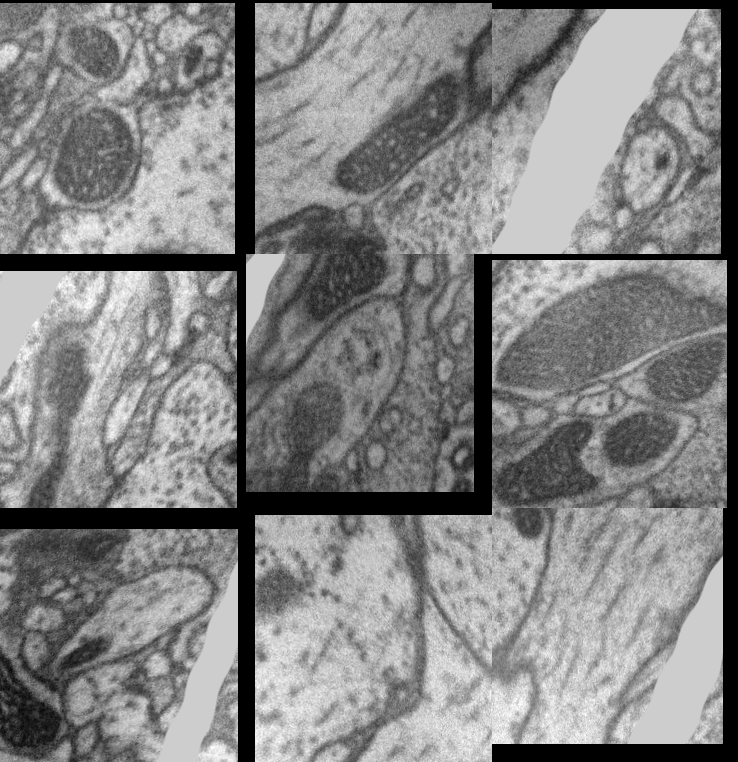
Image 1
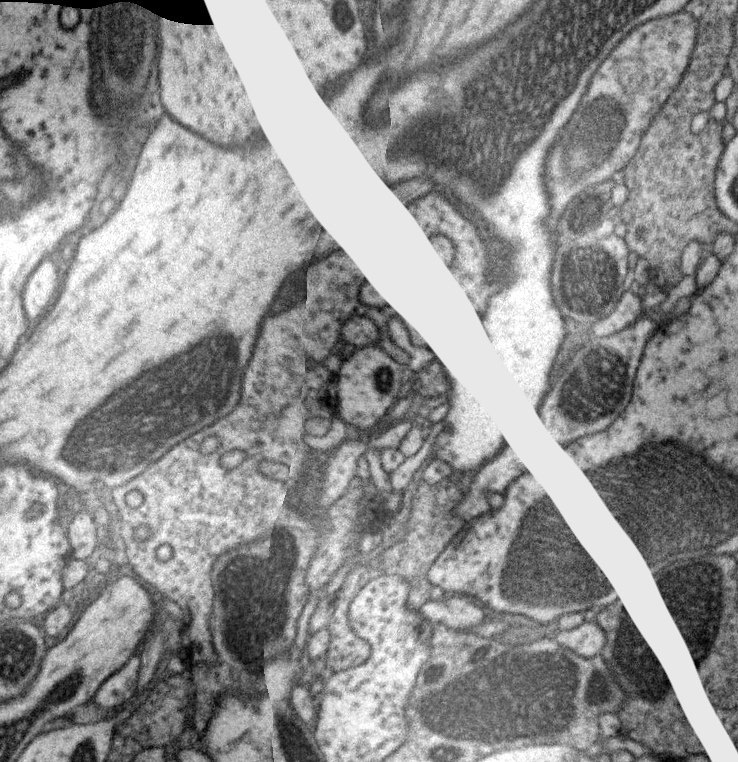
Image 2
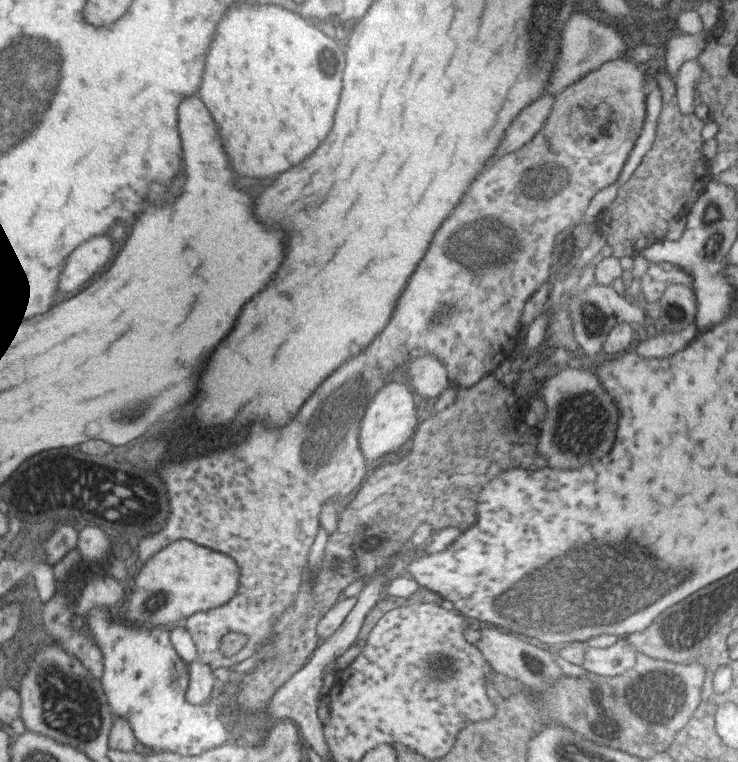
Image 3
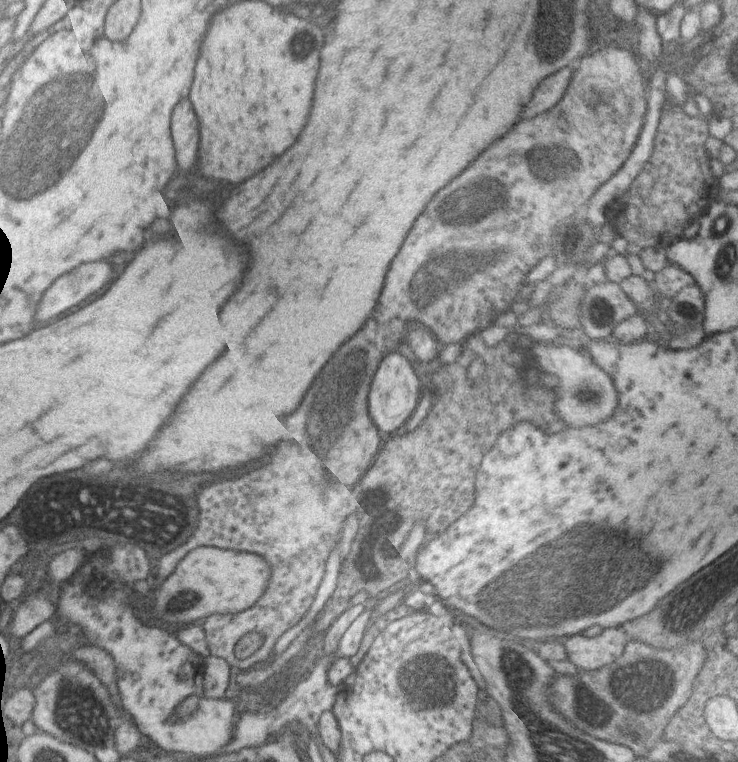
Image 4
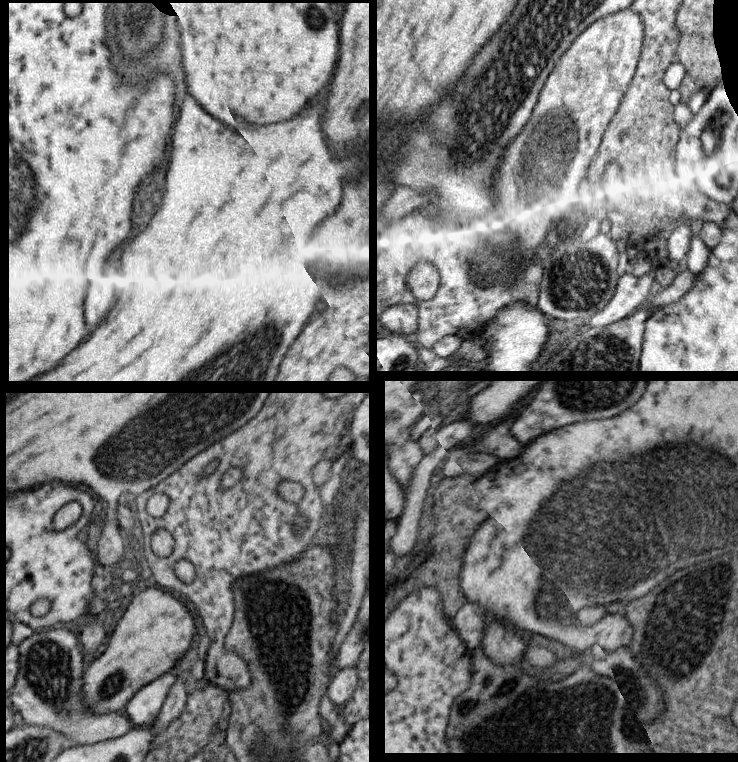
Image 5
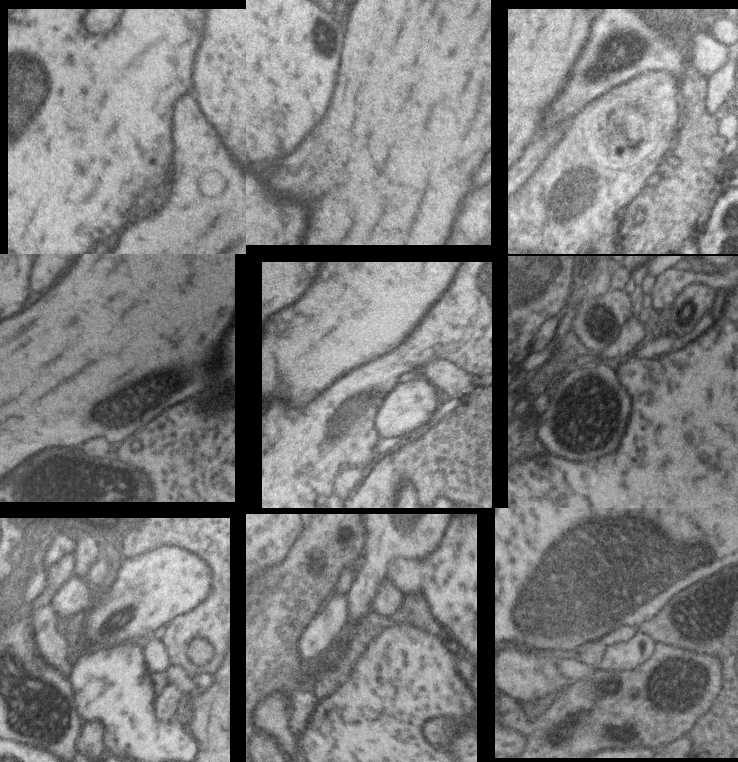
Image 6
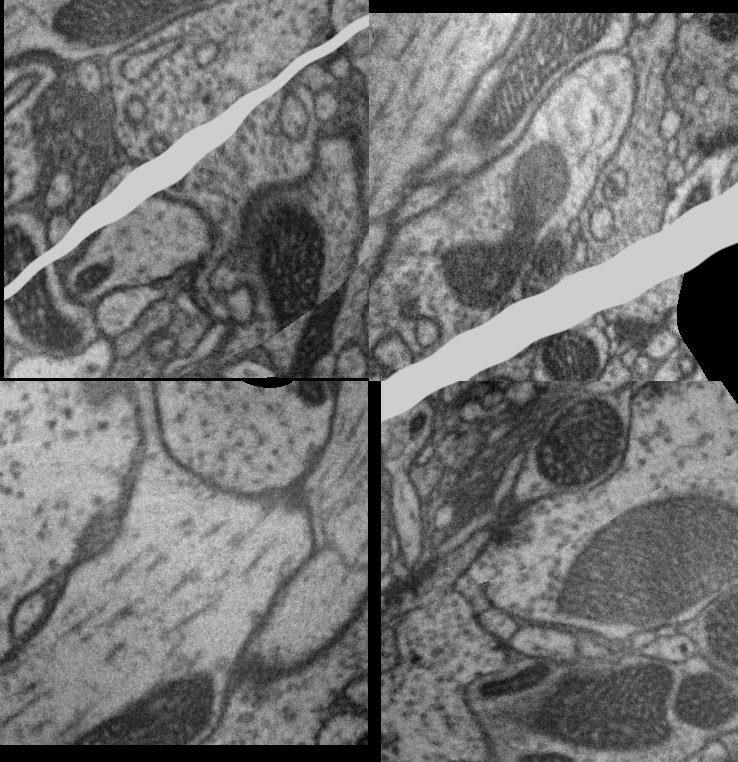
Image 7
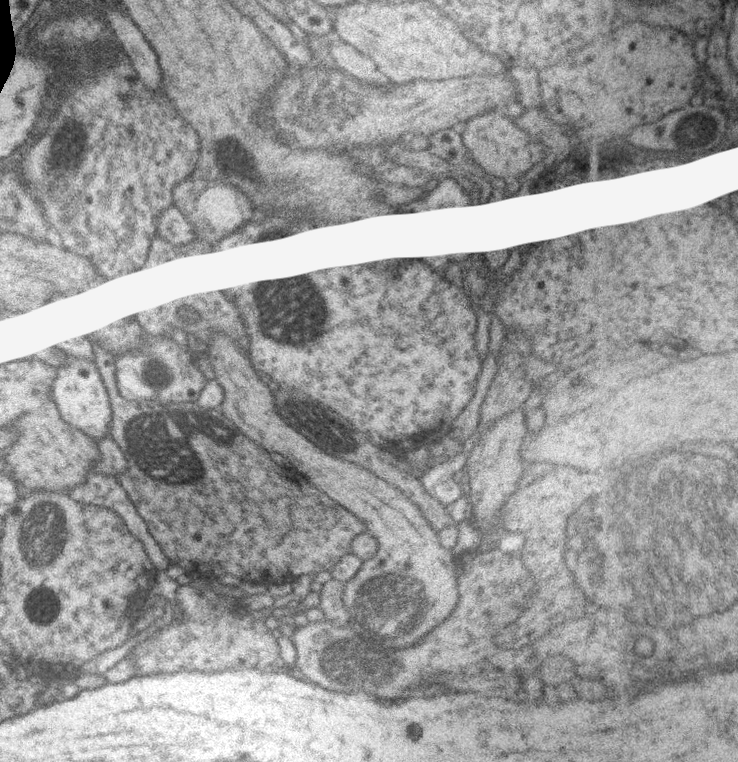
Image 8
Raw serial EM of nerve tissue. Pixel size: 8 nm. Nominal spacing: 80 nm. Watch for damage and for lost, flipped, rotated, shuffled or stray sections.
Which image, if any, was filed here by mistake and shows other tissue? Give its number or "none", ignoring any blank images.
8

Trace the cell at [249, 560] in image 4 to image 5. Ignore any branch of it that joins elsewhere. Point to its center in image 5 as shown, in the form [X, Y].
[158, 631]

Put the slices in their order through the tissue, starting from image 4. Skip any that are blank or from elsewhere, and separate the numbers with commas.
4, 3, 6, 1, 7, 5, 2

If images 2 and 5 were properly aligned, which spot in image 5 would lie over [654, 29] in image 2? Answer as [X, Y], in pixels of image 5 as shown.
[605, 26]

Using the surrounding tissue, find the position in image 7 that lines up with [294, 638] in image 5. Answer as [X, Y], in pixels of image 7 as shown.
[300, 266]

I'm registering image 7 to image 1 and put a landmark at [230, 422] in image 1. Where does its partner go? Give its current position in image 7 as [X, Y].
[494, 657]

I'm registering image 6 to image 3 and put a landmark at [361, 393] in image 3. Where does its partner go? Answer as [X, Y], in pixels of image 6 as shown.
[383, 390]

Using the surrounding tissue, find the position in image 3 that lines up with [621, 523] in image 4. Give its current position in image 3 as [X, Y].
[618, 547]

